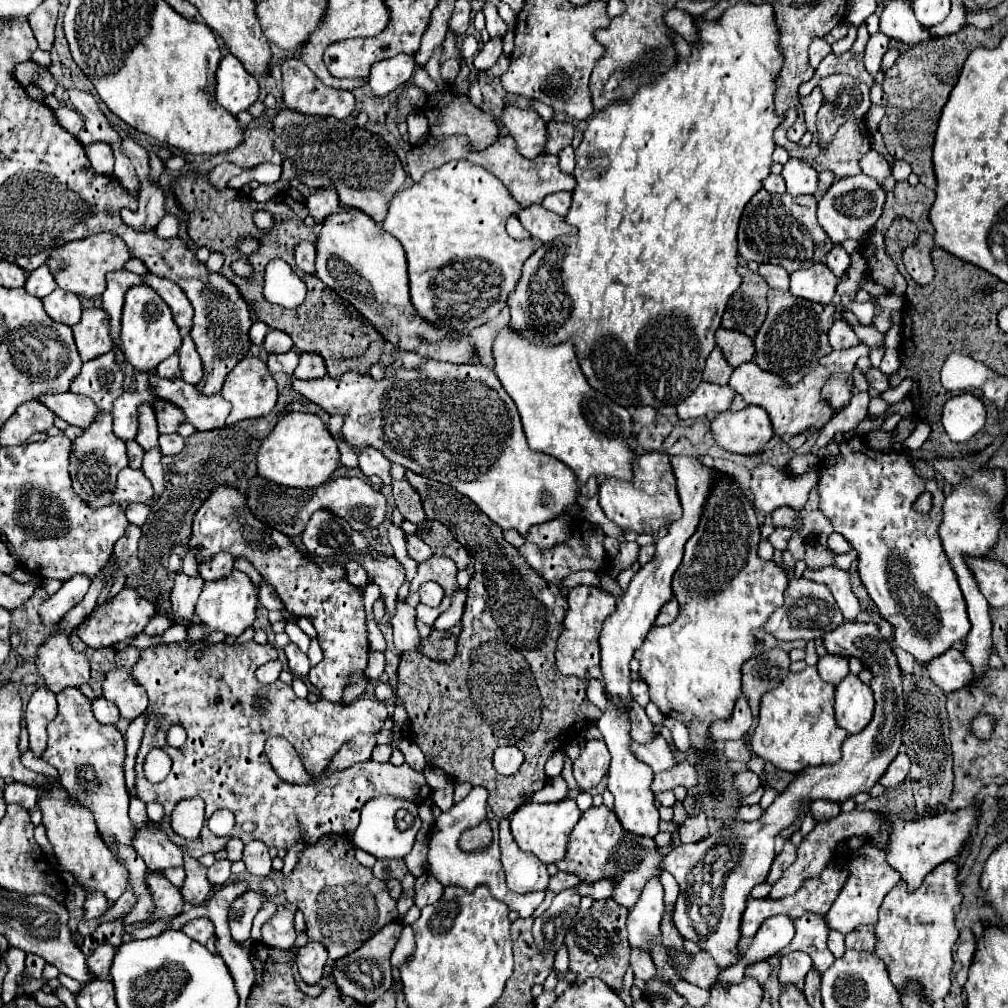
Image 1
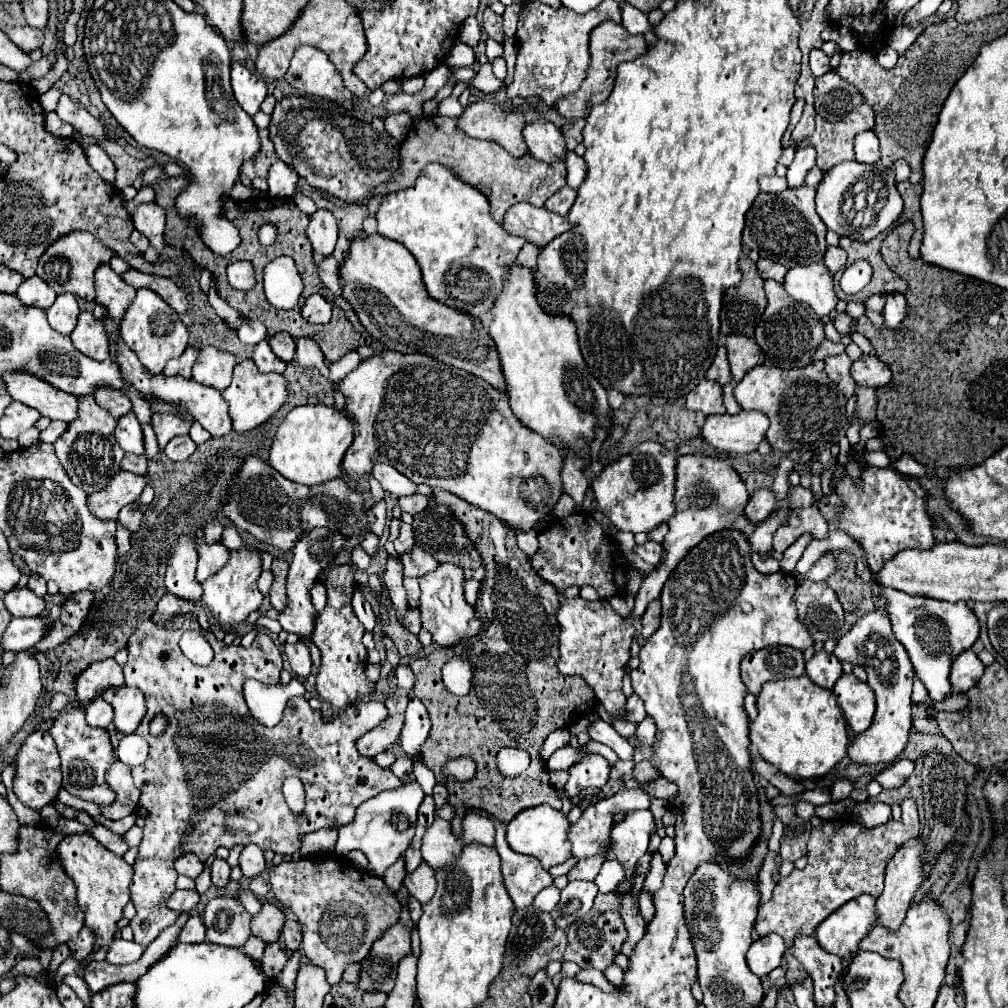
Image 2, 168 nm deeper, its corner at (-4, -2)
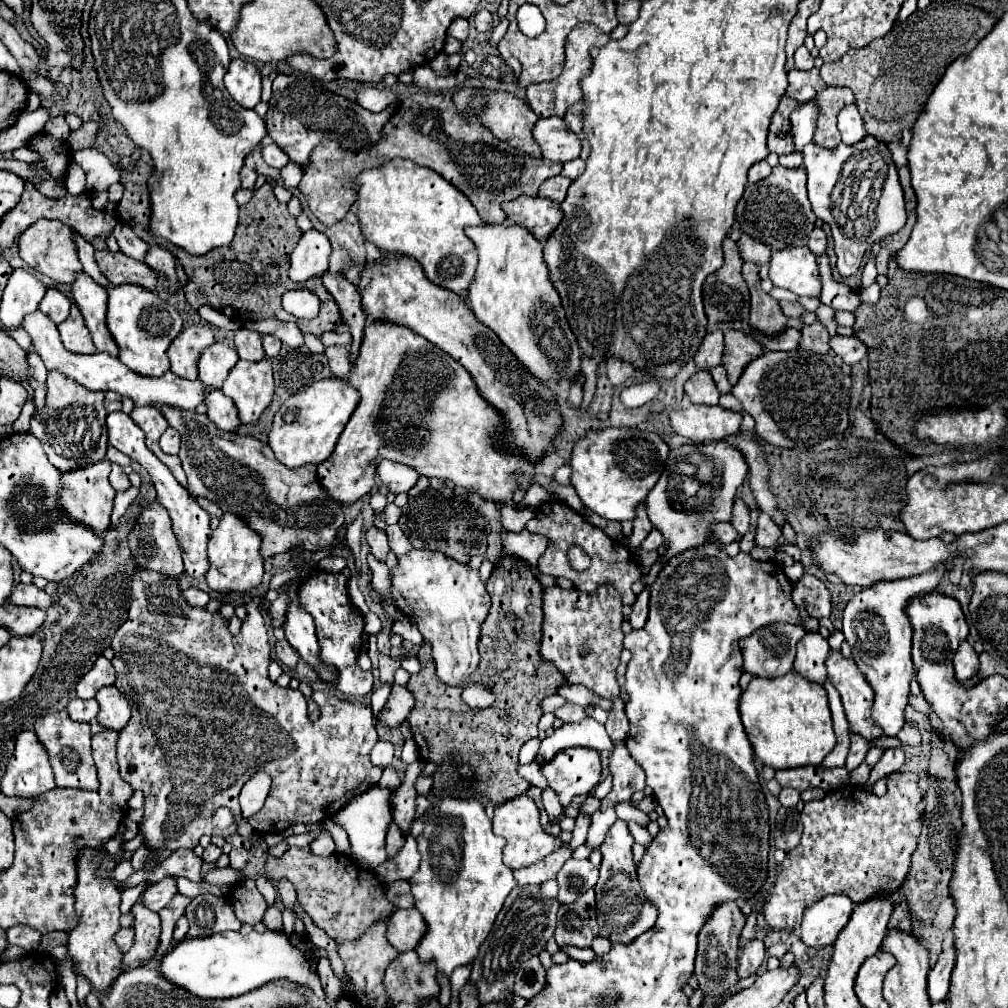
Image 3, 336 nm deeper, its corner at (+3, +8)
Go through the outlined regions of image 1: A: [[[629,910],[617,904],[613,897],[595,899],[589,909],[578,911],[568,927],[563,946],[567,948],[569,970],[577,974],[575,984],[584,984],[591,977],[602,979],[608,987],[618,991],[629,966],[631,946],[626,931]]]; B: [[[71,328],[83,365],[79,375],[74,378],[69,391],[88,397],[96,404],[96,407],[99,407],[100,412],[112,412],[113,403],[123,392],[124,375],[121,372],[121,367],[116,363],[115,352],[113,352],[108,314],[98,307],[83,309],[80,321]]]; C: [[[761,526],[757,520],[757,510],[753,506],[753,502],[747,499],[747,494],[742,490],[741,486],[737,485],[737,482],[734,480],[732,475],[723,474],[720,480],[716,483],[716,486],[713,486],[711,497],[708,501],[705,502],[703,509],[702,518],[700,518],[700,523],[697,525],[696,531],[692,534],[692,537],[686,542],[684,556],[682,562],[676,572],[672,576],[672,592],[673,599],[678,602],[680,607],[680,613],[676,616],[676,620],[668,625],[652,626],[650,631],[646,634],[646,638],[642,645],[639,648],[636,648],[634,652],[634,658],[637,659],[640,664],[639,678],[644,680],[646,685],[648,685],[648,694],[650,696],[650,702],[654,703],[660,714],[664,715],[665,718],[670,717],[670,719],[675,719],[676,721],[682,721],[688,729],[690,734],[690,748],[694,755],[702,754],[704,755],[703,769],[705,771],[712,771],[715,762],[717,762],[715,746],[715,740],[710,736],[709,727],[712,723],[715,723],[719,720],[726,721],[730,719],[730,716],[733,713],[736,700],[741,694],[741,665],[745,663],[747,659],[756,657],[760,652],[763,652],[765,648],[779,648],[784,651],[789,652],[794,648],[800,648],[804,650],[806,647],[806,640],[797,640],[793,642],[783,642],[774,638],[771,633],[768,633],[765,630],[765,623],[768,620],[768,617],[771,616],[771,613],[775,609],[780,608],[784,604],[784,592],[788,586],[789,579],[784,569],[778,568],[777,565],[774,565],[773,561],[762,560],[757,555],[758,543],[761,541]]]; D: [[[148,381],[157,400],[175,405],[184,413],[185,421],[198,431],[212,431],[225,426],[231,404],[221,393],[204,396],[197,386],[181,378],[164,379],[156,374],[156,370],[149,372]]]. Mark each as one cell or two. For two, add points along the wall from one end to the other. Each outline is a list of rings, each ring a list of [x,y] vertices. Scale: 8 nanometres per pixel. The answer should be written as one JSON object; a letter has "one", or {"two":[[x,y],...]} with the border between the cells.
{"A":"one","B":{"two":[[112,350],[97,356],[83,362]]},"C":"one","D":"one"}

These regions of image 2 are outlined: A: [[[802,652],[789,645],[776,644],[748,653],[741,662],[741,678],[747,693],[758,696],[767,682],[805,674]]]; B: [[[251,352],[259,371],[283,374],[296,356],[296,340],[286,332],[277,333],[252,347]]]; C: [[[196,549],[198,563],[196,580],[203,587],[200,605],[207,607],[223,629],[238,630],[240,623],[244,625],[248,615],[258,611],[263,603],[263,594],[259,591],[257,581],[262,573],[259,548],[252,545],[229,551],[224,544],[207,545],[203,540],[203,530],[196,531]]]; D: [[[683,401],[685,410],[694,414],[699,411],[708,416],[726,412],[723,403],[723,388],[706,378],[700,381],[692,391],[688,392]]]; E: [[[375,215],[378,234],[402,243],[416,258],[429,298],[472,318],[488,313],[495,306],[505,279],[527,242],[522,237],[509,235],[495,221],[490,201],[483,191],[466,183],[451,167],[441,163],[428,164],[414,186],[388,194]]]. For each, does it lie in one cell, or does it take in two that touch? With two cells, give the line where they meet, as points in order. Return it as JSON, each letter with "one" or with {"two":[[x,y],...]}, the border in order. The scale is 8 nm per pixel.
{"A":"one","B":{"two":[[267,340],[271,350],[287,363]]},"C":{"two":[[230,551],[227,562],[201,583]]},"D":"one","E":"one"}

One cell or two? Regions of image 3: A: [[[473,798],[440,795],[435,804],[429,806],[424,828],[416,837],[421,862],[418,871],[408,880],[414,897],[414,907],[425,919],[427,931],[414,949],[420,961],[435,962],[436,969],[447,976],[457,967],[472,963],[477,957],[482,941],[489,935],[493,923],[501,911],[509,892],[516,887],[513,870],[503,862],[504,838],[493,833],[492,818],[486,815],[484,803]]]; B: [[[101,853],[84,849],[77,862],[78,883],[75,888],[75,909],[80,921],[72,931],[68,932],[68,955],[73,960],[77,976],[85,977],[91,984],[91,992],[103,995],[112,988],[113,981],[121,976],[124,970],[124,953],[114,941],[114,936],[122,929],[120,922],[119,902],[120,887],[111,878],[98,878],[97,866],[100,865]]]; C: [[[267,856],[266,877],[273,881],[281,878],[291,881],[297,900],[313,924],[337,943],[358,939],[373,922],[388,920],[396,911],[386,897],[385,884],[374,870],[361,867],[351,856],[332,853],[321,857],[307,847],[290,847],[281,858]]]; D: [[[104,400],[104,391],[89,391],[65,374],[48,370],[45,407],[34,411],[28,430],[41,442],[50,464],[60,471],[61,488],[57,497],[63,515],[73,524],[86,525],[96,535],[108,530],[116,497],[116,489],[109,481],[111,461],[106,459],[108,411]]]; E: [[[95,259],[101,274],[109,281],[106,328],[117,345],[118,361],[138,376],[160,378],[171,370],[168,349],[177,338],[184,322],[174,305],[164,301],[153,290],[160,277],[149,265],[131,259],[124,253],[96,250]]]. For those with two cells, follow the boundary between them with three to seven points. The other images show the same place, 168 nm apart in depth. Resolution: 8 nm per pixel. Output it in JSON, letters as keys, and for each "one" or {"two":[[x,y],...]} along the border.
{"A":"one","B":"one","C":"one","D":{"two":[[105,459],[103,458],[82,467],[60,471]]},"E":{"two":[[110,288],[118,284],[130,283],[138,284],[150,290]]}}

